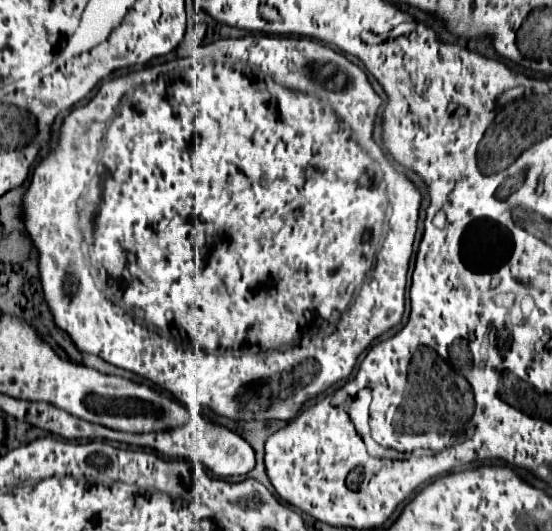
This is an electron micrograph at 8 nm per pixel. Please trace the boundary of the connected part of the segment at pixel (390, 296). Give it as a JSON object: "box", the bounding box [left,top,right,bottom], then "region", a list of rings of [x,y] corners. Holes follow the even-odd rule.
{"box":[21,35,423,421],"region":[[[249,35],[241,39],[219,39],[215,43],[195,47],[191,57],[167,61],[161,65],[151,65],[137,73],[131,71],[123,77],[105,81],[99,87],[97,95],[87,105],[73,109],[63,119],[63,125],[59,129],[59,141],[35,165],[31,173],[31,183],[25,189],[23,203],[21,203],[25,231],[39,253],[39,275],[43,285],[43,299],[49,305],[55,325],[71,337],[71,341],[79,351],[99,355],[103,361],[115,367],[121,367],[125,371],[137,373],[143,379],[149,379],[157,387],[167,389],[187,409],[209,407],[215,415],[233,421],[293,419],[303,407],[303,403],[321,395],[333,383],[347,379],[359,355],[377,337],[381,337],[391,327],[399,325],[405,311],[407,269],[409,269],[409,259],[413,255],[413,241],[417,233],[419,207],[423,195],[419,187],[415,187],[404,174],[395,170],[394,165],[382,152],[382,147],[373,141],[373,125],[381,103],[383,99],[373,91],[365,71],[361,71],[355,63],[351,63],[343,53],[337,53],[319,41],[295,39],[295,37]],[[273,75],[301,75],[301,85],[299,87],[281,85],[275,81]],[[111,129],[115,129],[115,145],[111,145]],[[102,157],[105,163],[103,181],[101,171],[103,166],[99,165]],[[149,199],[153,199],[151,209],[145,207],[151,205]],[[387,201],[391,205],[389,223],[385,221],[385,211],[389,207]],[[307,357],[315,359],[315,363],[319,365],[319,373],[315,373],[315,381],[307,385],[307,389],[299,389],[295,397],[279,403],[237,401],[239,393],[243,393],[243,389],[251,381],[257,381],[263,375],[283,373],[285,369],[301,363]]]}

